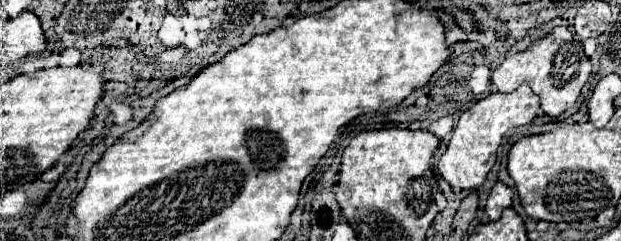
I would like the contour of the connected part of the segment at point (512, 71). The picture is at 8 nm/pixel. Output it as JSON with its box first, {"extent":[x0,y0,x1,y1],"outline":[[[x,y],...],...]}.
{"extent":[492,26,592,118],"outline":[[[558,26],[550,34],[546,34],[540,42],[532,44],[528,50],[508,56],[494,70],[492,84],[498,88],[498,92],[514,92],[522,82],[528,82],[532,92],[540,98],[542,110],[554,118],[574,106],[584,84],[588,82],[590,70],[592,66],[582,50],[582,42],[576,40],[568,28]]]}

